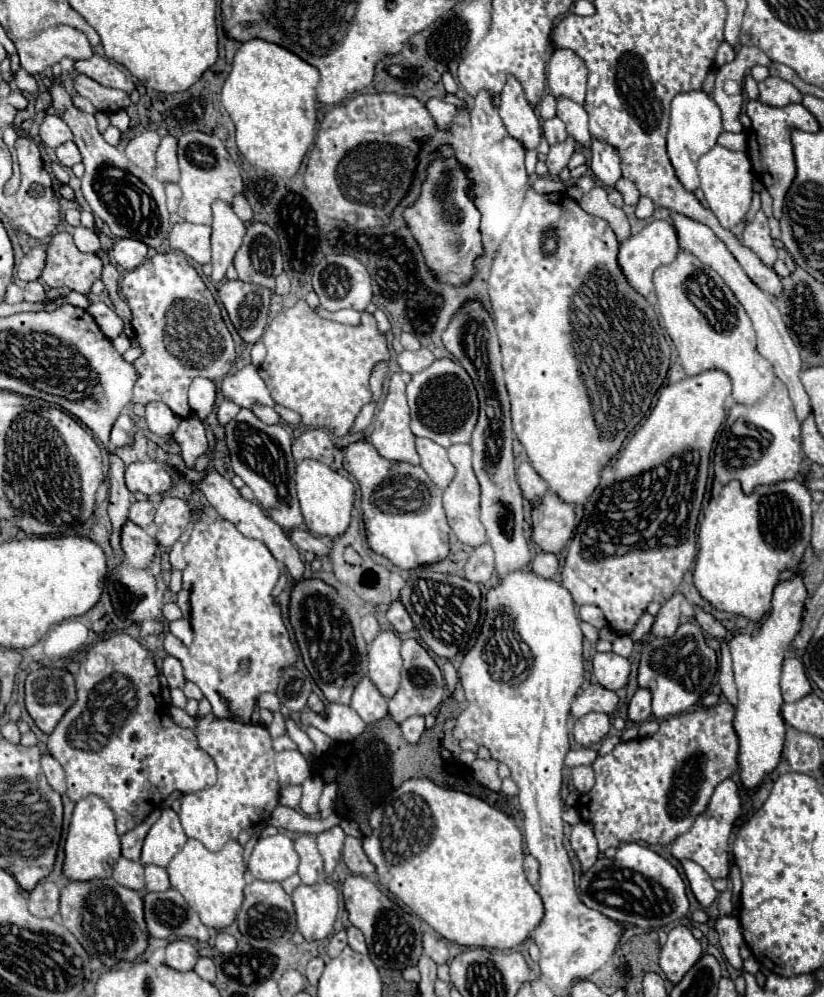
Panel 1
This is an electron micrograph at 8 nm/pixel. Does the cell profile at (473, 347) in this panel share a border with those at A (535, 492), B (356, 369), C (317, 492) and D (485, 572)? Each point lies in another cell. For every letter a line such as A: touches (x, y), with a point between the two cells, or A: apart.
A: touches (518, 483)
B: apart
C: apart
D: touches (493, 557)

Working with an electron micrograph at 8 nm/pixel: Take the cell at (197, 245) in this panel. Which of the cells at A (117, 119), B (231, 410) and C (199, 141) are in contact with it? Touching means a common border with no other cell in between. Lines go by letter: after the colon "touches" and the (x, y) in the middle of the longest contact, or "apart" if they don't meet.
A: apart
B: apart
C: touches (200, 223)

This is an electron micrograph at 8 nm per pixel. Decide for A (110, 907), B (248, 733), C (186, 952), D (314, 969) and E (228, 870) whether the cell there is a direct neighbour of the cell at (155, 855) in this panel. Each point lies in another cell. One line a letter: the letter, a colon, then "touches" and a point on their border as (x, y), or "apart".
A: apart
B: touches (182, 826)
C: apart
D: apart
E: touches (176, 853)

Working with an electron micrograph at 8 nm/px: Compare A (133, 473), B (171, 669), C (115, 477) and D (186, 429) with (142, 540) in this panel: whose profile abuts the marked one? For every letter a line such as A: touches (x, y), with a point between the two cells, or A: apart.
A: apart
B: apart
C: touches (120, 538)
D: apart

